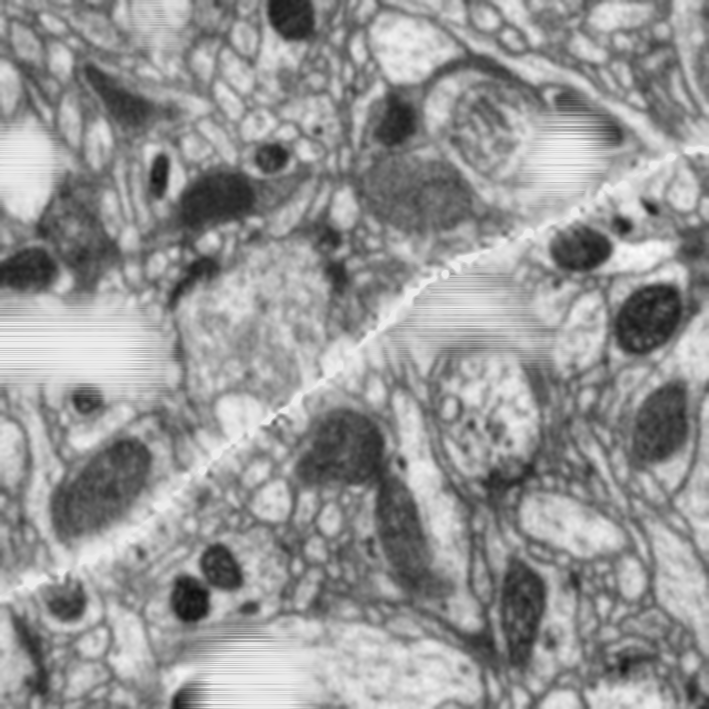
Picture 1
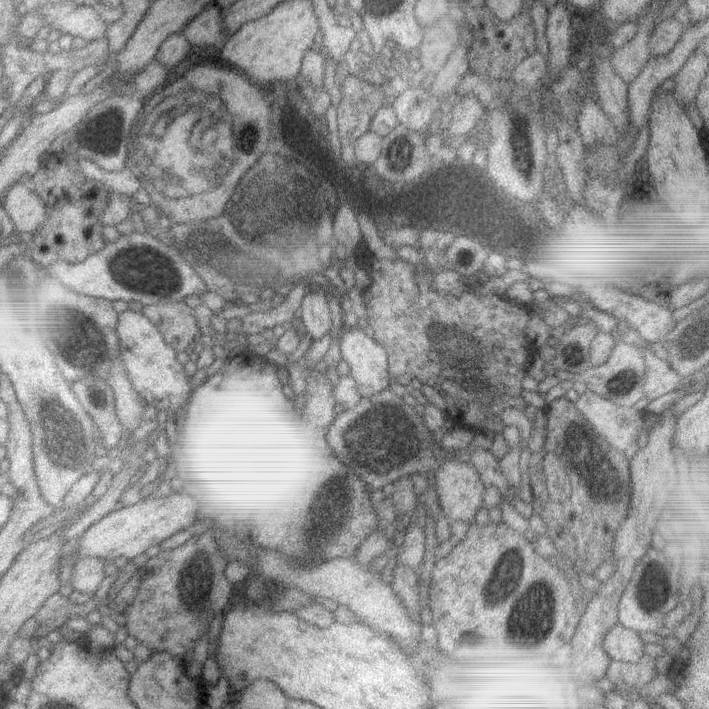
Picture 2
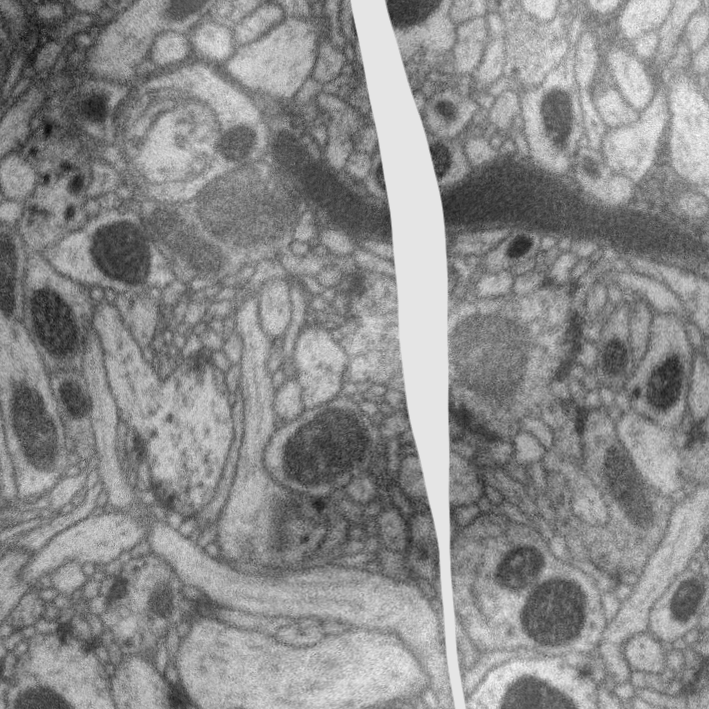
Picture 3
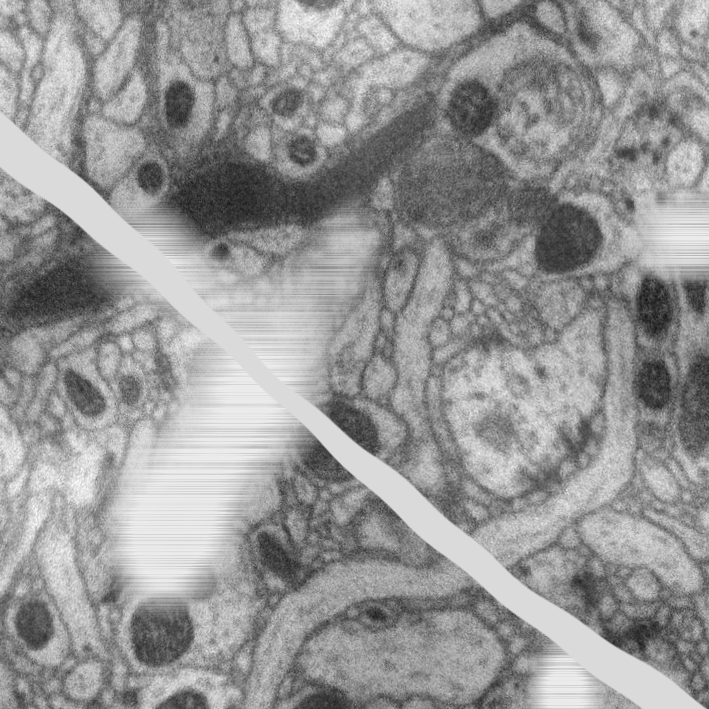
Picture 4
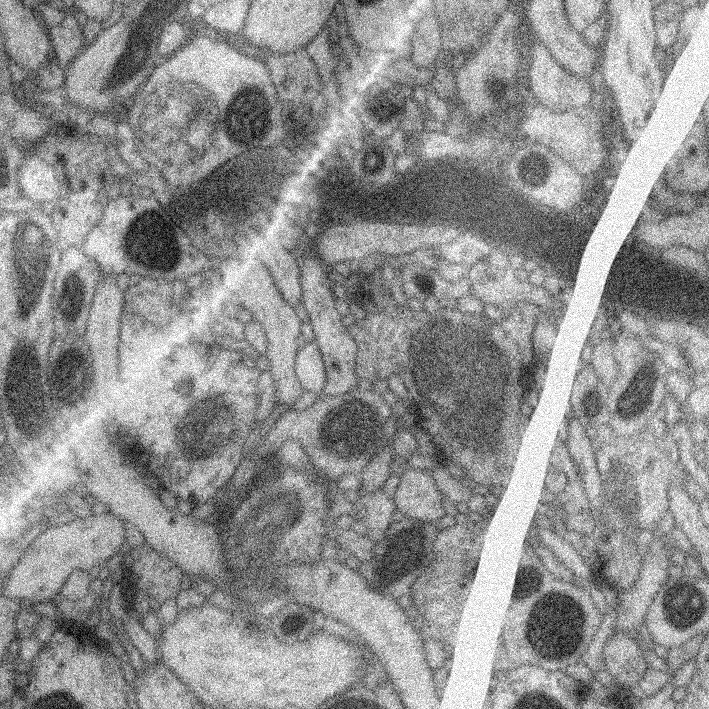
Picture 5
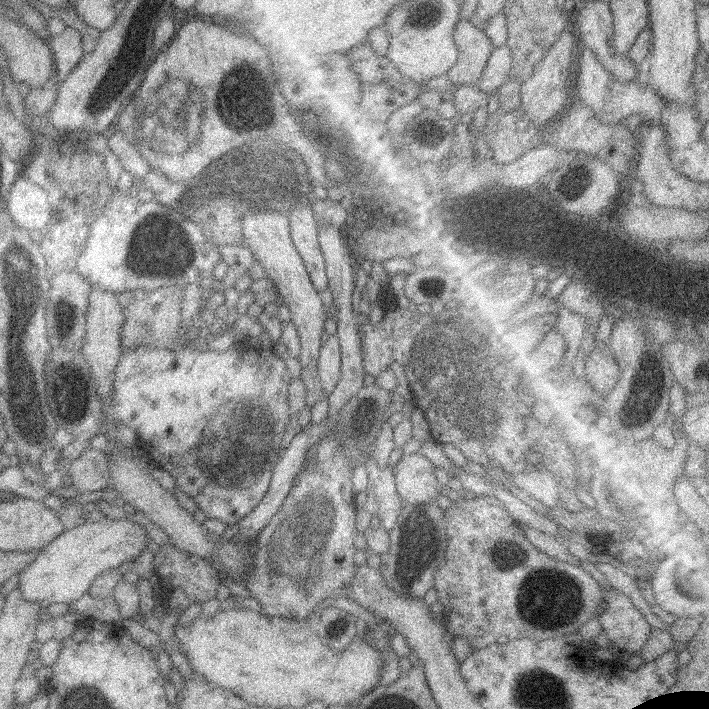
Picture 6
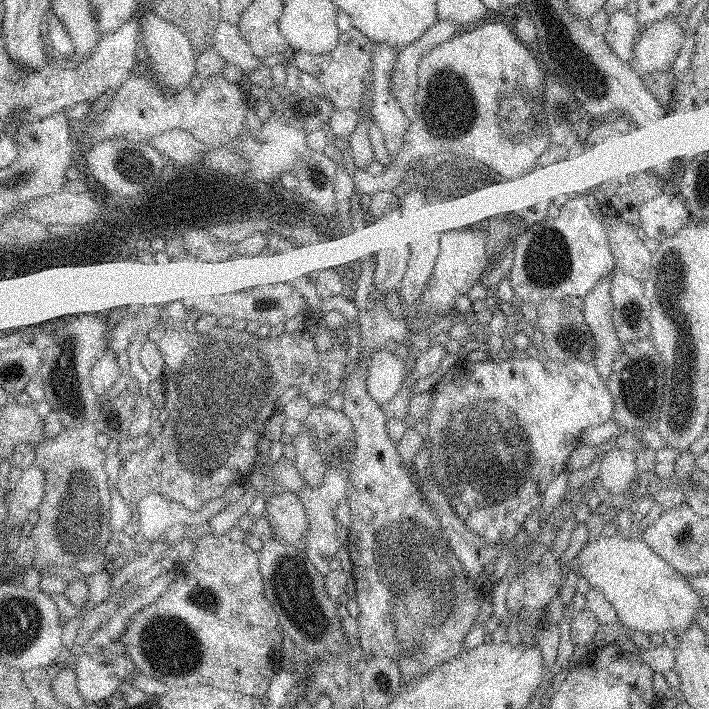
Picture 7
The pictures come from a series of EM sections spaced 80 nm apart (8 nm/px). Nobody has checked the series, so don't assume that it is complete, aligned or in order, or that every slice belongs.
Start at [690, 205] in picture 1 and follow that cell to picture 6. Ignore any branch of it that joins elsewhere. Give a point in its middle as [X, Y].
[26, 206]

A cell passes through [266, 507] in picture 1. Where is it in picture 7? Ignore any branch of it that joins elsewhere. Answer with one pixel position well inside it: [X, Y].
[287, 518]

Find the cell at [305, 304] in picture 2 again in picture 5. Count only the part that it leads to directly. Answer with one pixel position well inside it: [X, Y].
[282, 268]

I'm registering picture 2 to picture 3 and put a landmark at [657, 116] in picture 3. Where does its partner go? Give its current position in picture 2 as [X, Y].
[635, 122]

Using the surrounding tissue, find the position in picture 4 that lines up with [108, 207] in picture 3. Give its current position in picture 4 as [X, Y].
[590, 193]

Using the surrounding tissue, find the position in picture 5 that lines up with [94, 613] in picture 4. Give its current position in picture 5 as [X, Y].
[617, 600]

